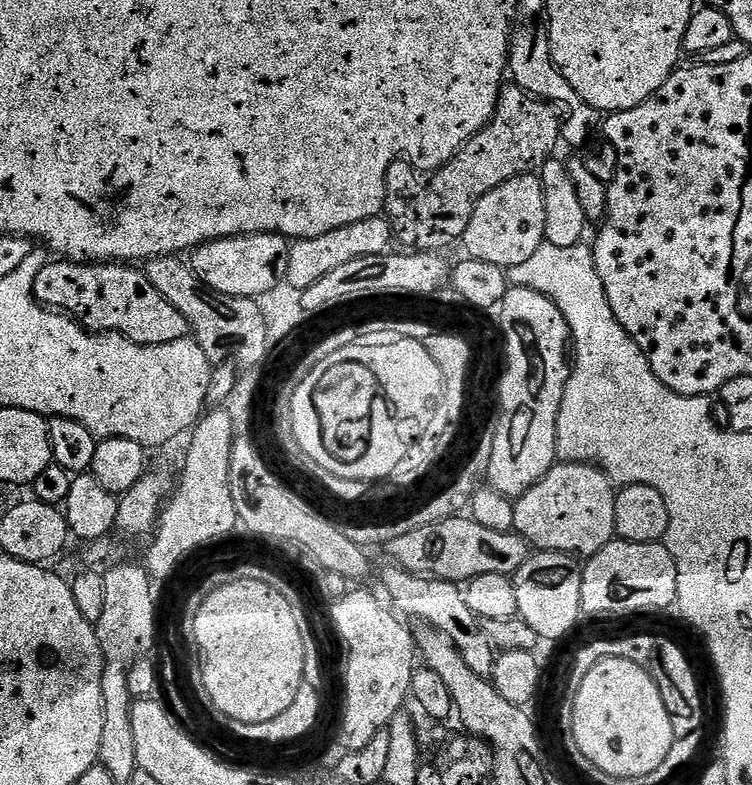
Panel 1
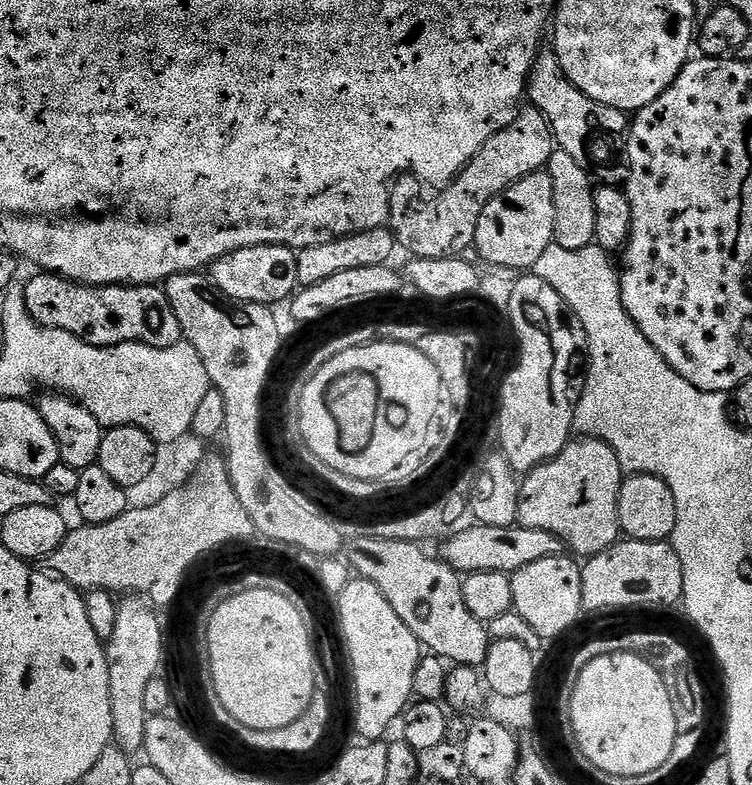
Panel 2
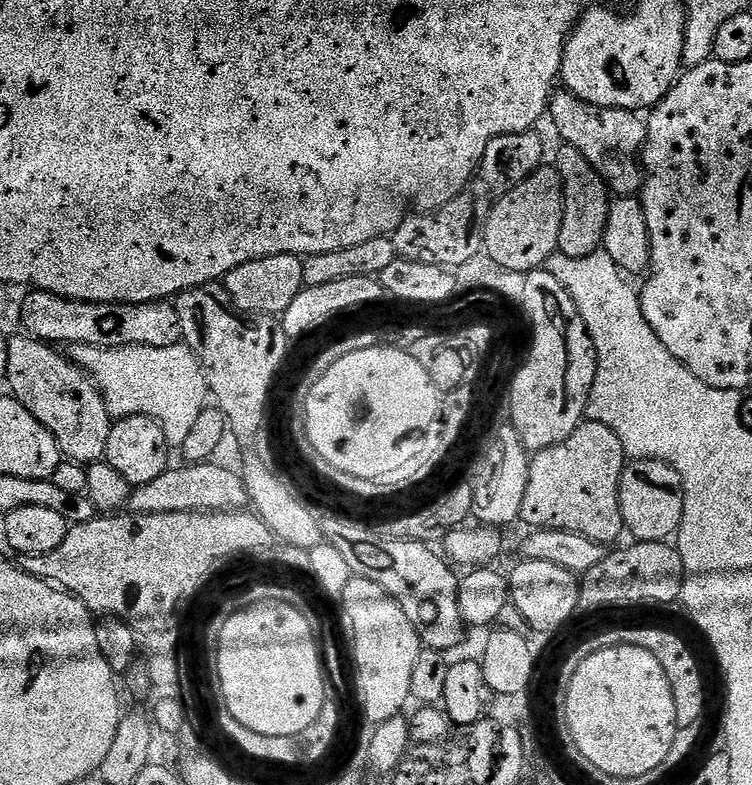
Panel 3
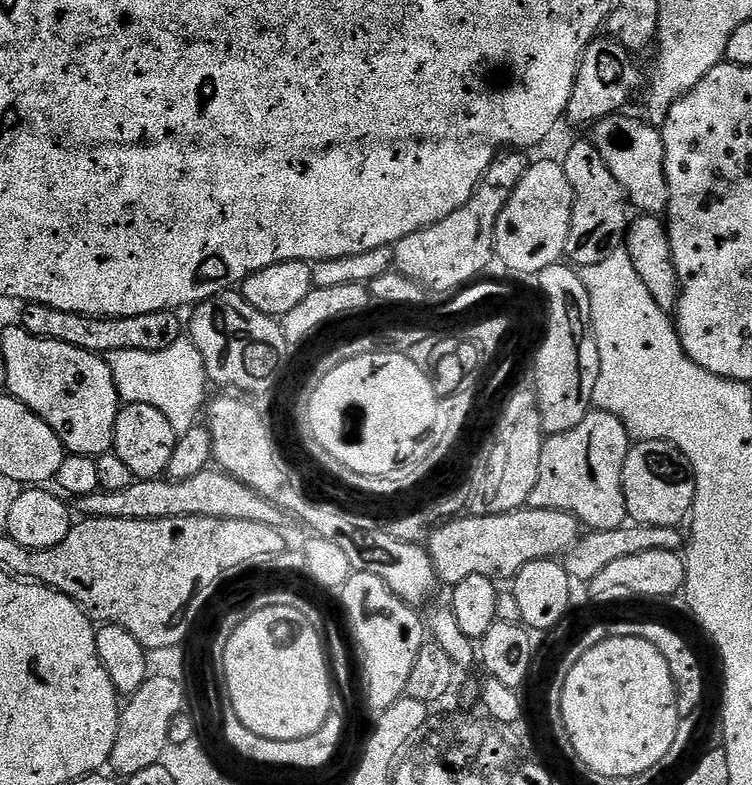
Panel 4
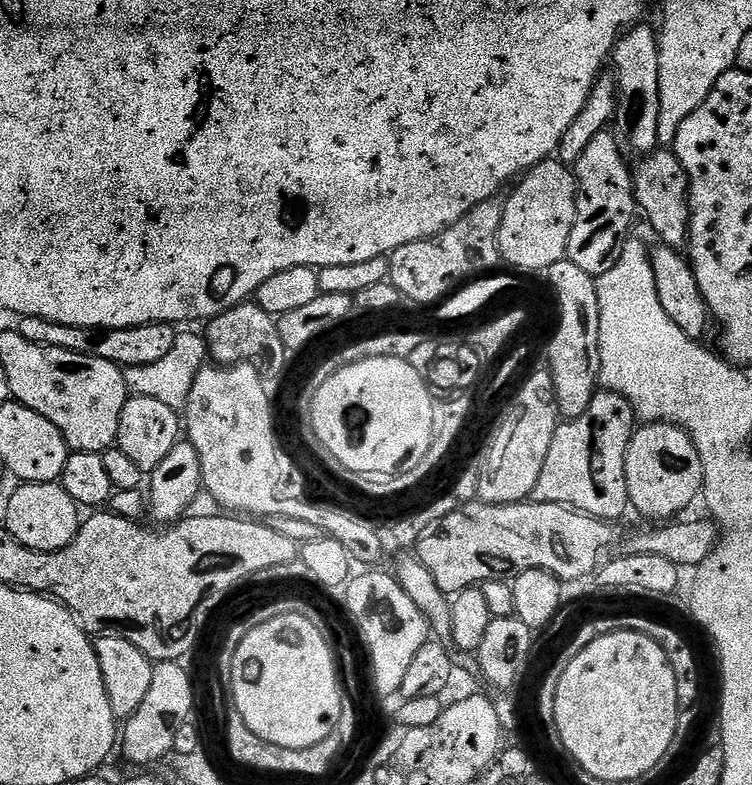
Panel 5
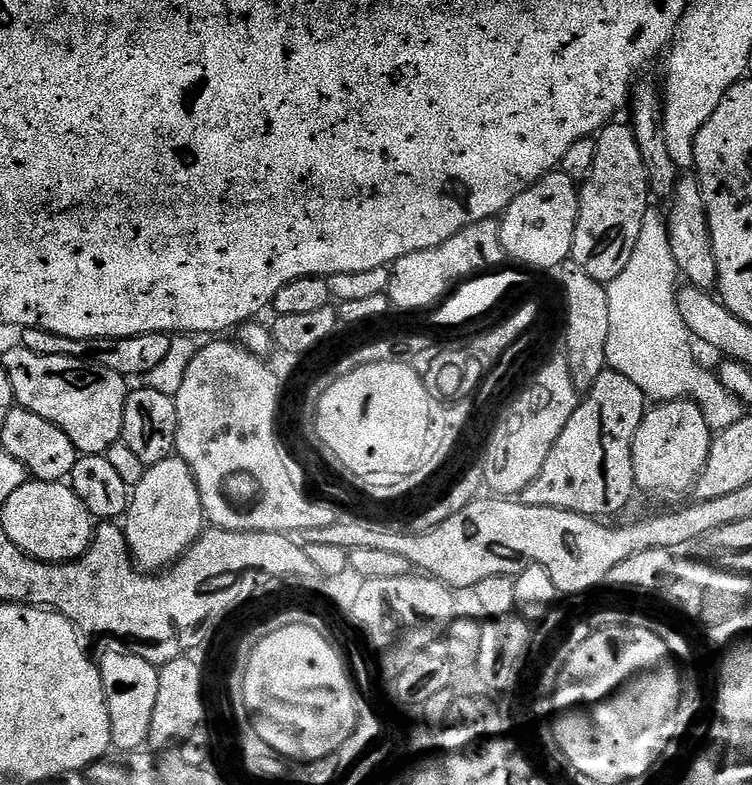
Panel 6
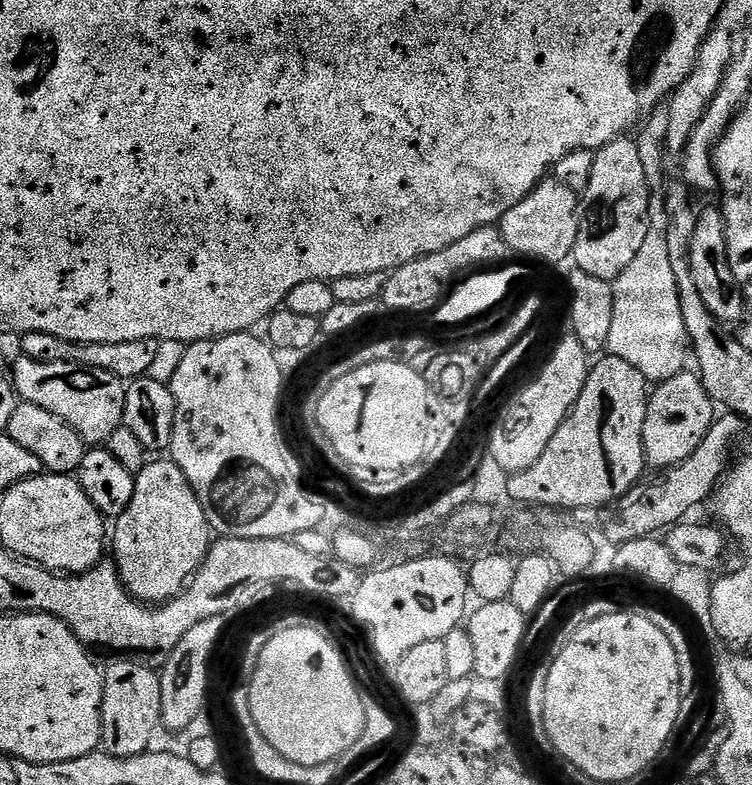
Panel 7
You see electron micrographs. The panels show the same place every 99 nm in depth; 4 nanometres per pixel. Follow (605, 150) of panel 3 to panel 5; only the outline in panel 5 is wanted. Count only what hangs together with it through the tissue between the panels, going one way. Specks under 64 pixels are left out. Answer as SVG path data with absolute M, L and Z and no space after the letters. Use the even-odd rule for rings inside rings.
M657 150L637 160L632 174L637 209L648 219L663 247L683 249L688 243L688 175L682 162L672 150Z

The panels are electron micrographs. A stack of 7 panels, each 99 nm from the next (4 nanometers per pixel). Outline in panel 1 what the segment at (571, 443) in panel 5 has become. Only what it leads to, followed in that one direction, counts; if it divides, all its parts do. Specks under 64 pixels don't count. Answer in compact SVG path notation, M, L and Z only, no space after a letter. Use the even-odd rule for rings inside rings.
M557 462L530 490L515 497L514 531L536 552L561 552L587 558L616 536L614 502L617 489L601 468Z

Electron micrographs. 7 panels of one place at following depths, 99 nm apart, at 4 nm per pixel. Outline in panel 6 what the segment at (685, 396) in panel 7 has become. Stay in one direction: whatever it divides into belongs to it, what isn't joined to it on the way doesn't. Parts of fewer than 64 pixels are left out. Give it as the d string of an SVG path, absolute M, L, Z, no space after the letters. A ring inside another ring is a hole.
M690 399L666 400L649 407L632 439L632 461L636 487L644 492L682 492L695 485L700 471L706 466L714 429L706 422L702 410Z

